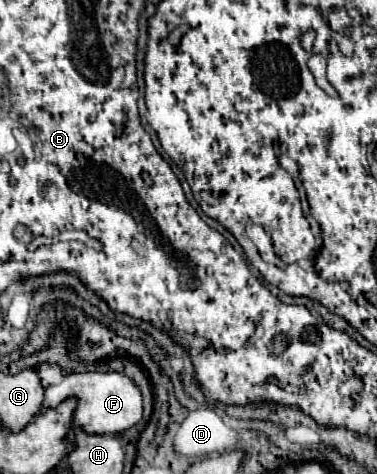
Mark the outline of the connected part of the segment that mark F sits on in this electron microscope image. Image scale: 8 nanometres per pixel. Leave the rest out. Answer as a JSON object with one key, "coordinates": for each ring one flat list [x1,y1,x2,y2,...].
{"coordinates":[[117,371,65,375,61,383,45,389,43,407,55,407,69,397,77,399,77,407,73,413,73,425,87,429,87,433,113,433,113,435,117,435,123,429,137,425,143,417,143,399,141,399,139,387,129,377,125,377,123,373,117,373]]}

